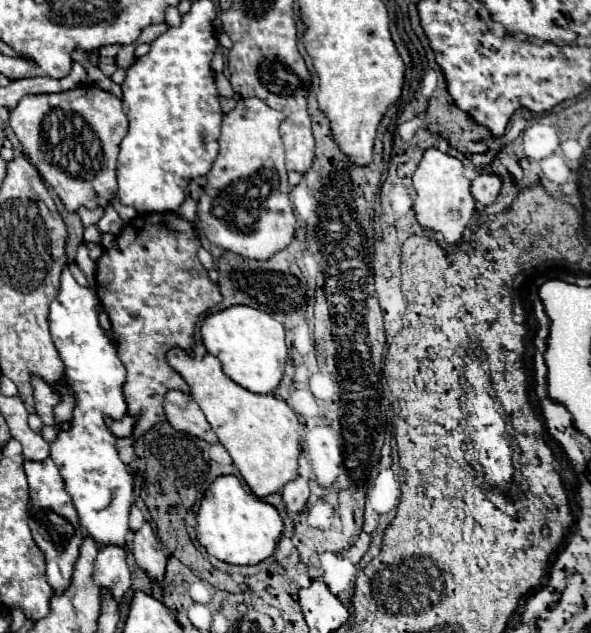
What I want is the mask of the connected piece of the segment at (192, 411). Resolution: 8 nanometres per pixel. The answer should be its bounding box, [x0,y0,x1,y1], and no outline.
[165,390,219,444]

